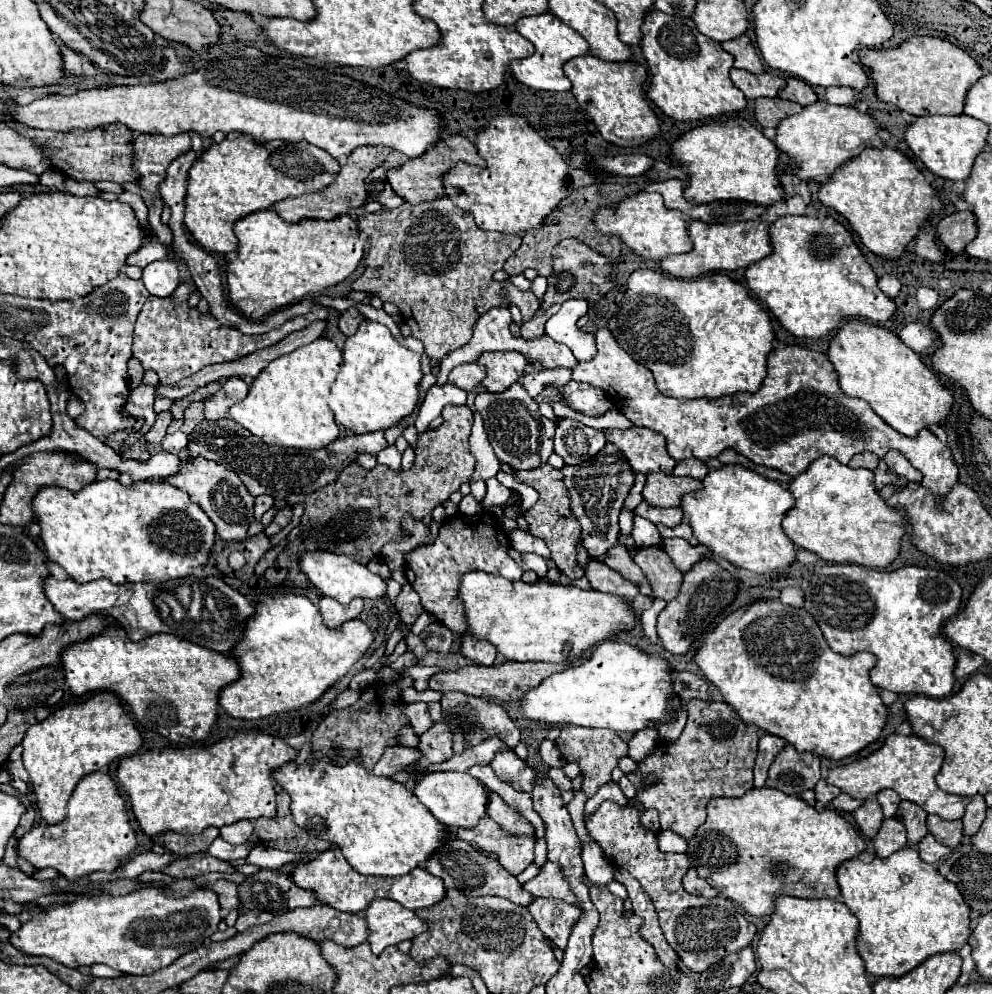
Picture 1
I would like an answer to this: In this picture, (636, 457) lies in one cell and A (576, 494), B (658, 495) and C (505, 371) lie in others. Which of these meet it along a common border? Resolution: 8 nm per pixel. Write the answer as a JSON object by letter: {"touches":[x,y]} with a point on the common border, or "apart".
{"A":{"touches":[625,458]},"B":{"touches":[659,471]},"C":"apart"}

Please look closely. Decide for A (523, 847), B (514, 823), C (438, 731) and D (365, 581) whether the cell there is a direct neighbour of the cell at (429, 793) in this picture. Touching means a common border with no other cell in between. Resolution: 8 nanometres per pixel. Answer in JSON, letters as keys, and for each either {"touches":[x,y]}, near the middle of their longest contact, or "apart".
{"A":{"touches":[471,827]},"B":{"touches":[487,803]},"C":{"touches":[419,779]},"D":"apart"}

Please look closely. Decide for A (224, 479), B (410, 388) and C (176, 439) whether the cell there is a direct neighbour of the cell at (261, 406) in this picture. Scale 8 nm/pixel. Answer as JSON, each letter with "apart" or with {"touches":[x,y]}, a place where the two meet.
{"A":"apart","B":{"touches":[330,392]},"C":"apart"}

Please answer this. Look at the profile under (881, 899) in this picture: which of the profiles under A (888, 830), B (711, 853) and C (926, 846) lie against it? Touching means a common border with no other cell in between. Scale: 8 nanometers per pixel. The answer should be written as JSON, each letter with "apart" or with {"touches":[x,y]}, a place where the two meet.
{"A":{"touches":[892,852]},"B":{"touches":[836,878]},"C":{"touches":[921,859]}}

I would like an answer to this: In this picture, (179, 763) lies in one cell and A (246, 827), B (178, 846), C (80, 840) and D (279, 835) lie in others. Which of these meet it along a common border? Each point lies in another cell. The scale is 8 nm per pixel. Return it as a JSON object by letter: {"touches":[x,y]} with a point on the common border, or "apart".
{"A":{"touches":[237,821]},"B":{"touches":[190,834]},"C":{"touches":[124,797]},"D":{"touches":[272,814]}}

